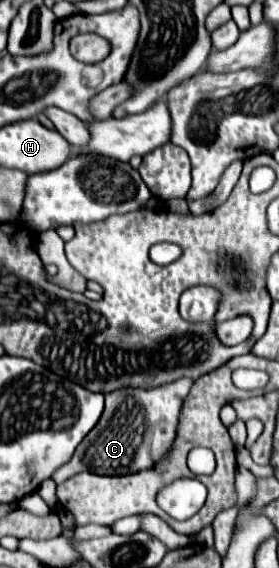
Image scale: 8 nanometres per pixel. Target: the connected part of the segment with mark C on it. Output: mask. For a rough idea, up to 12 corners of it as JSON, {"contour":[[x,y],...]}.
{"contour":[[189,378],[105,396],[51,478],[125,476],[175,444]]}

